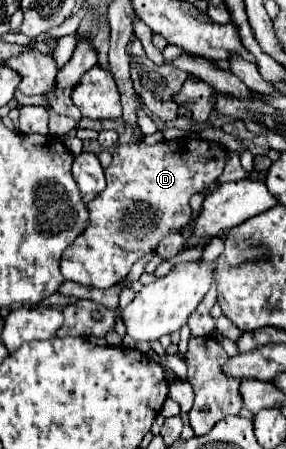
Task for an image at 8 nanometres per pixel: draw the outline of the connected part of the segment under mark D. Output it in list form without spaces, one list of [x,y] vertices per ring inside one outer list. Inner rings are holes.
[[[179,138],[179,140],[163,140],[155,146],[145,142],[129,142],[113,148],[113,160],[105,170],[107,188],[87,204],[91,222],[81,236],[63,252],[61,258],[61,274],[65,280],[79,282],[83,286],[93,288],[109,288],[127,278],[131,266],[149,252],[155,252],[157,244],[173,234],[181,232],[191,222],[191,206],[189,198],[195,192],[201,192],[215,182],[227,160],[227,150],[217,142],[207,142],[201,138]],[[129,208],[129,228],[125,228],[125,210]]]

